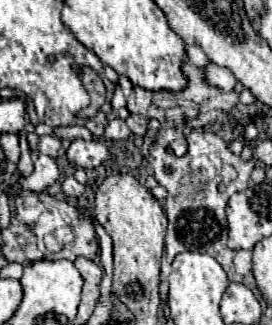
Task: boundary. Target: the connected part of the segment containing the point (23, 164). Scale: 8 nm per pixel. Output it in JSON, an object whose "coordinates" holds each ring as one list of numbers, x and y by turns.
{"coordinates":[[22,134,22,138,20,138,20,150,22,150,22,154,20,154,18,170,20,170,22,178,26,178,28,174,32,174,32,158,30,158,30,146,28,142,26,142,26,138,24,138,24,134]]}

